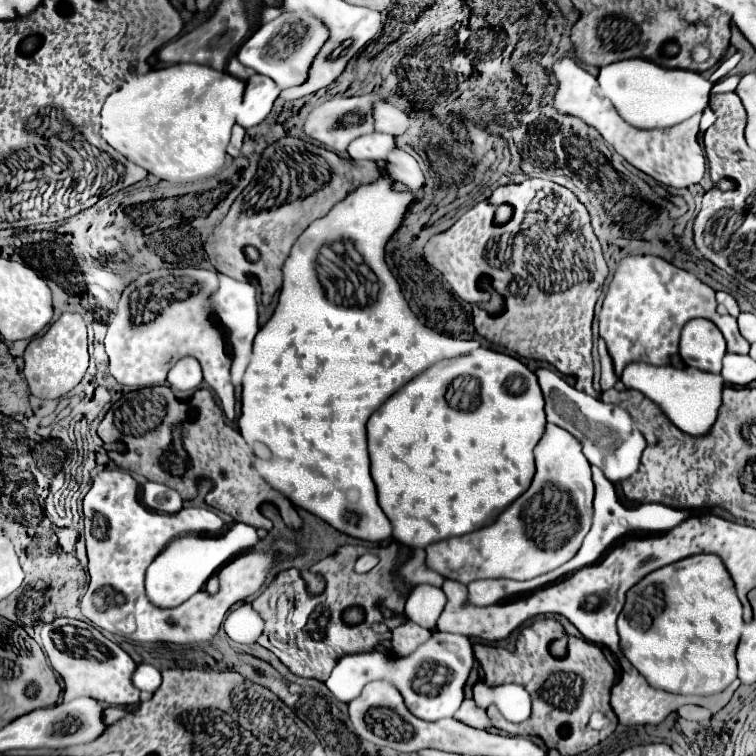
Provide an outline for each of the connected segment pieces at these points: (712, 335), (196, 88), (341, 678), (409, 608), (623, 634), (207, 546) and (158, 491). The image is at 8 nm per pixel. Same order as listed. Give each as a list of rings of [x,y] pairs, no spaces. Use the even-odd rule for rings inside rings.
[[[692,319],[682,329],[680,357],[688,367],[708,373],[720,373],[726,341],[720,329],[708,319]]]
[[[178,63],[138,75],[114,91],[102,107],[102,137],[128,161],[170,183],[190,183],[214,177],[226,161],[230,129],[236,123],[236,109],[242,103],[244,81],[198,63]]]
[[[432,631],[430,641],[422,643],[408,657],[392,657],[390,653],[378,653],[378,651],[342,657],[336,663],[332,675],[328,677],[326,687],[332,691],[332,695],[338,701],[348,703],[350,699],[362,693],[366,683],[374,679],[386,679],[400,691],[412,715],[424,721],[438,721],[444,717],[452,717],[458,711],[460,703],[464,701],[464,683],[472,667],[474,667],[474,655],[468,637],[458,633]]]
[[[424,583],[424,585],[416,585],[410,591],[404,613],[410,621],[422,627],[436,627],[436,619],[440,617],[444,605],[446,605],[444,591],[440,587]]]
[[[712,553],[692,555],[648,573],[626,593],[626,605],[618,617],[620,651],[652,687],[680,695],[714,695],[738,677],[734,653],[742,625],[742,603],[736,597],[732,577],[720,557]],[[634,611],[652,611],[652,615],[634,617]]]
[[[234,523],[234,527],[220,537],[194,537],[184,535],[166,545],[166,549],[152,561],[146,571],[146,595],[156,607],[178,607],[194,593],[198,593],[206,581],[230,559],[240,553],[256,549],[260,537],[254,527],[244,523]]]
[[[144,483],[142,485],[142,501],[146,507],[182,507],[182,497],[160,483]]]

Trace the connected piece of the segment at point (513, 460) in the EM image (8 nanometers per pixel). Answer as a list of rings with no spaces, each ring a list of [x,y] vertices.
[[[474,349],[456,359],[438,361],[388,397],[368,419],[368,453],[378,501],[394,527],[394,539],[420,547],[476,531],[494,521],[518,499],[534,477],[534,447],[546,425],[544,399],[536,375],[516,357],[492,349]]]

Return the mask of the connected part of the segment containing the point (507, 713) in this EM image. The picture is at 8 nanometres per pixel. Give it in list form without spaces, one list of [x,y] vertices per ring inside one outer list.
[[[478,681],[474,685],[474,701],[482,709],[496,705],[500,709],[500,713],[512,723],[526,721],[530,717],[530,709],[532,709],[530,693],[522,685],[516,685],[516,683],[490,687],[484,681]]]

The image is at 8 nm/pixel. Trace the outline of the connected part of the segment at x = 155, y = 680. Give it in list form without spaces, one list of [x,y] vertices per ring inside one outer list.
[[[138,665],[134,673],[134,685],[138,685],[141,692],[141,701],[149,700],[154,691],[160,687],[162,675],[154,665]]]

